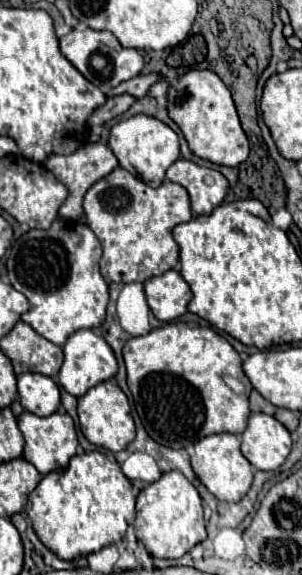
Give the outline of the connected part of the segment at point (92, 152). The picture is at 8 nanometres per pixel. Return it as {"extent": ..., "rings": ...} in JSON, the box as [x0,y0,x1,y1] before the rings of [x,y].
{"extent":[45,143,119,221],"rings":[[[87,143],[83,147],[79,147],[77,151],[69,153],[69,155],[49,155],[47,161],[45,161],[45,167],[55,173],[55,177],[59,177],[61,183],[65,183],[67,191],[69,191],[69,197],[67,201],[61,205],[59,209],[59,217],[63,219],[71,219],[71,221],[77,221],[83,213],[83,197],[87,193],[87,189],[99,181],[101,177],[105,177],[107,173],[111,173],[115,167],[119,165],[117,157],[113,155],[113,151],[109,149],[109,145],[105,143]]]}

